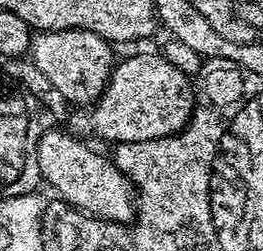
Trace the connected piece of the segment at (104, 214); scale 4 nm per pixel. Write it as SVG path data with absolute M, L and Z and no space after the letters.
M52 128L36 141L36 169L38 167L42 176L60 193L58 195L76 209L110 222L130 223L137 212L134 181L117 168L108 155L99 154L87 146L86 141L66 133Z

